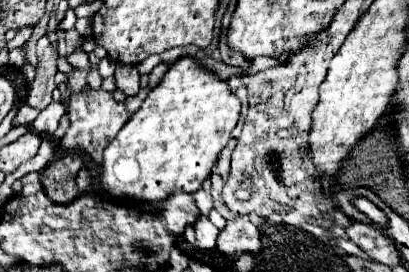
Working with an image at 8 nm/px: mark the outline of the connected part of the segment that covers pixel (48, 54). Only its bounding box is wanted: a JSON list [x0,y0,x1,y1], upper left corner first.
[26,34,56,110]

